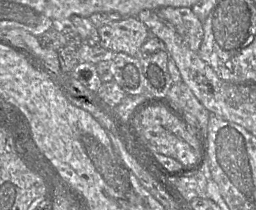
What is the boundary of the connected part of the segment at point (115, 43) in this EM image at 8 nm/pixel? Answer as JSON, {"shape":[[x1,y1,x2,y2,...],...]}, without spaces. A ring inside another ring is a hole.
{"shape":[[123,16,118,21,103,25,98,29,100,45,113,52,124,52,137,57,145,41,151,36,149,29,136,16]]}

